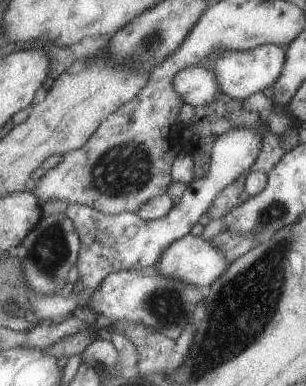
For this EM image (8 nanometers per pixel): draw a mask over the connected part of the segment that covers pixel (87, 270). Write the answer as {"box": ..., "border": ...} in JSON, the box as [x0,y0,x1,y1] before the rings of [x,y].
{"box":[65,128,261,314],"border":[[[232,128],[219,135],[211,147],[208,170],[201,178],[194,179],[186,185],[179,202],[158,219],[146,221],[134,212],[103,214],[85,205],[67,204],[65,214],[73,221],[81,244],[76,258],[78,278],[81,281],[79,312],[85,314],[84,305],[88,298],[109,273],[155,265],[161,251],[191,230],[219,192],[239,175],[247,173],[248,168],[258,157],[260,148],[261,137],[255,129]]]}

